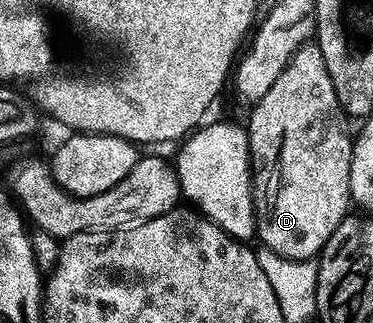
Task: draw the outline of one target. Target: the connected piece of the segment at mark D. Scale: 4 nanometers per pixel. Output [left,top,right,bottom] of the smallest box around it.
[248,41,354,260]

